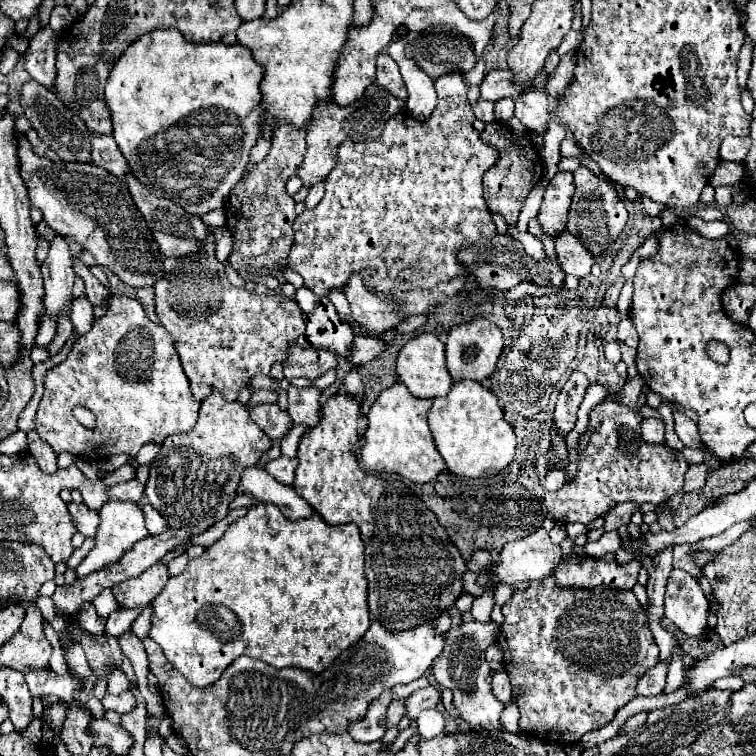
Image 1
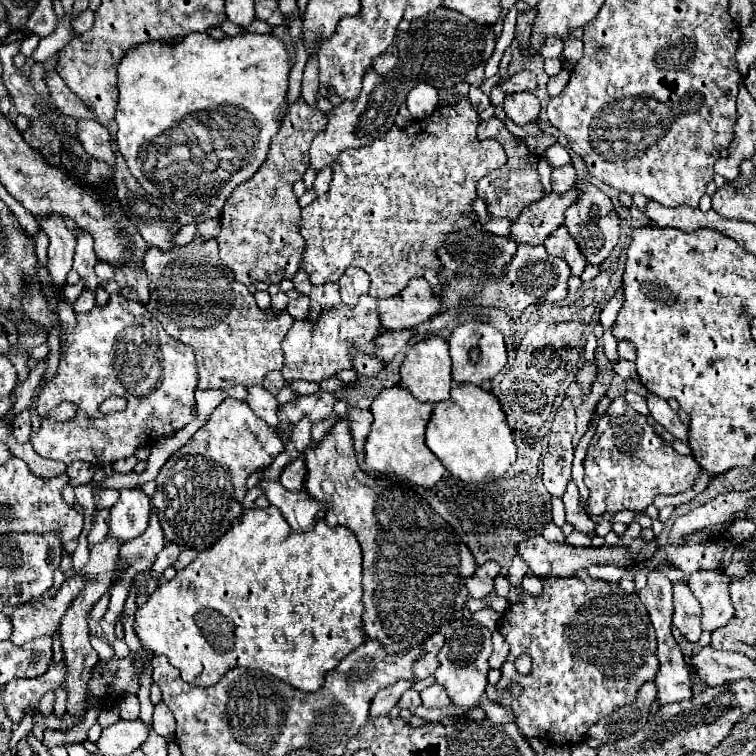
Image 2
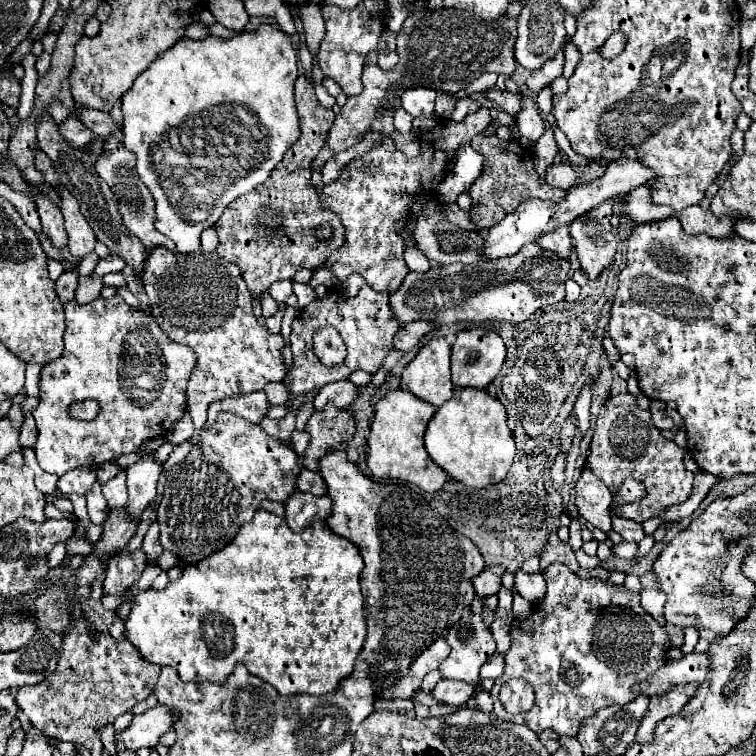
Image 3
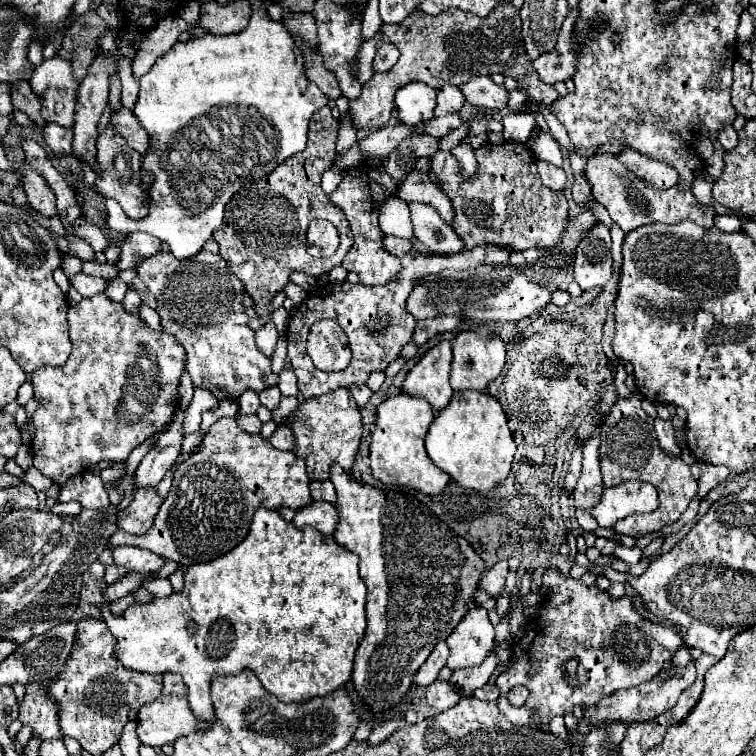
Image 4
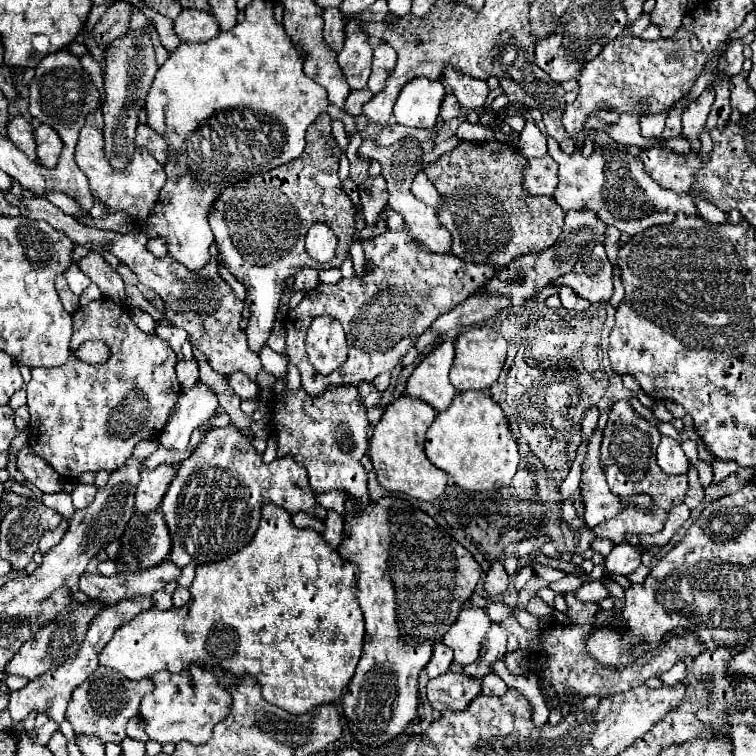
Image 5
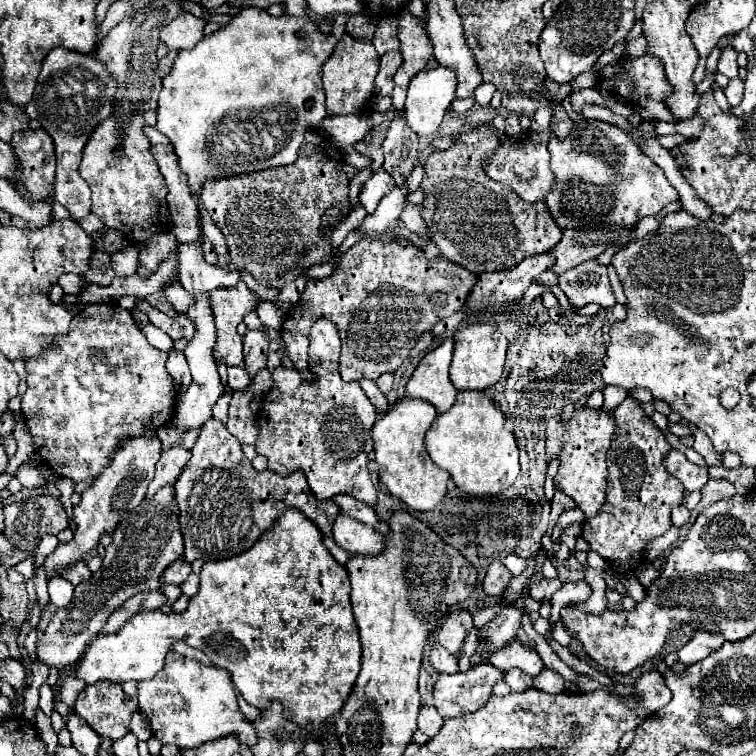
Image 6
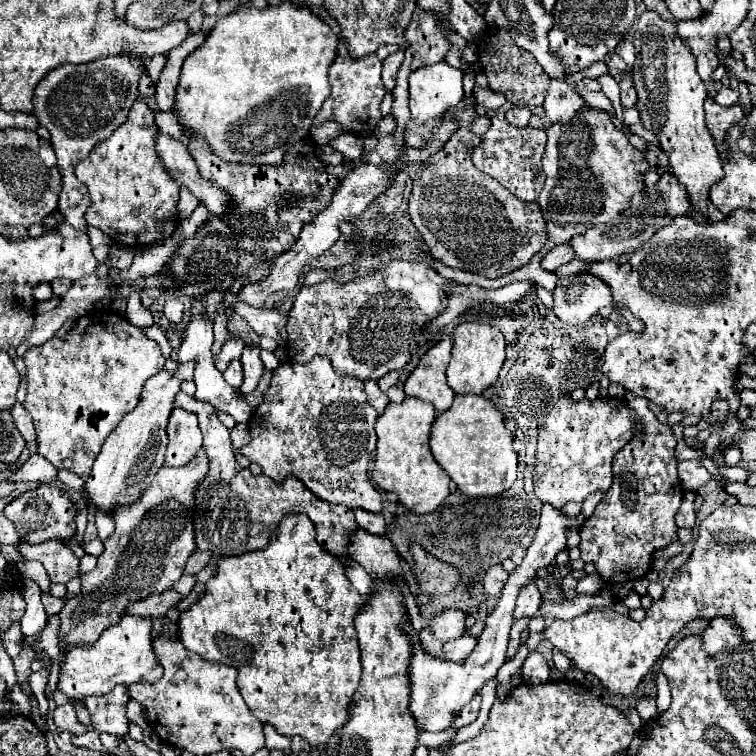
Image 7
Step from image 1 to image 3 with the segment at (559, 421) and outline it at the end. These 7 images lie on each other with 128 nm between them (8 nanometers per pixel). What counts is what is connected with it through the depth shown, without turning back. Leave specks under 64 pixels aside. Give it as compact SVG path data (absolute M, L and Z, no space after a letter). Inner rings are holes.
M558 454L550 474L552 474L552 482L554 482L554 488L560 490L562 488L562 482L564 482L564 464L566 464L566 454Z

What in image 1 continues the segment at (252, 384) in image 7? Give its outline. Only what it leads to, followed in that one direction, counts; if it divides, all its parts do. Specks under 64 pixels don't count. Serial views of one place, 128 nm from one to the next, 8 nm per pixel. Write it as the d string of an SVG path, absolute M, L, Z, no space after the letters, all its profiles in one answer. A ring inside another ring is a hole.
M292 124L276 128L272 136L270 154L258 162L244 180L240 180L226 202L226 228L232 234L232 250L228 264L236 272L248 272L250 268L284 268L288 252L294 240L294 198L286 192L288 178L296 176L306 152L306 128L292 128Z

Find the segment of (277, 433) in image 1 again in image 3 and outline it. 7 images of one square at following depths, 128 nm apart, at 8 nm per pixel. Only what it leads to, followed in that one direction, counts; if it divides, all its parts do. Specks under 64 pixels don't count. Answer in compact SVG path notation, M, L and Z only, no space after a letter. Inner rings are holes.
M252 392L252 394L244 394L244 396L238 396L238 398L226 398L218 404L212 404L208 408L208 422L206 426L210 426L216 416L226 410L226 412L232 412L248 422L260 422L264 416L266 416L266 410L268 410L268 400L264 396L264 392ZM190 439L186 440L186 442L176 445L168 460L162 464L162 474L160 474L160 477L169 471L170 468L172 468L172 466L176 463L183 462L191 448Z

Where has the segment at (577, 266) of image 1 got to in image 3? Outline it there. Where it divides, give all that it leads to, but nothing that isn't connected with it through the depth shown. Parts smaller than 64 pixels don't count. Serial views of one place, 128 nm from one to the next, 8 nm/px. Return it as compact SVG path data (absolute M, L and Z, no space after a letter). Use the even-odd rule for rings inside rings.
M554 230L554 232L546 232L538 238L540 248L550 250L550 252L558 252L562 258L570 256L570 248L572 248L572 238L568 234L568 230Z

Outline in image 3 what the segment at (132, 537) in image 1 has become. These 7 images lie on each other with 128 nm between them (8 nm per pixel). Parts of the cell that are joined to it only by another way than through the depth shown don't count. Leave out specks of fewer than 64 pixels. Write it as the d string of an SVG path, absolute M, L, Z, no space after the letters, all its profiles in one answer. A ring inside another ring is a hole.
M144 456L130 468L126 468L128 476L128 504L126 510L132 516L140 516L140 512L148 506L148 502L156 496L158 478L162 474L162 464L154 460L154 456Z

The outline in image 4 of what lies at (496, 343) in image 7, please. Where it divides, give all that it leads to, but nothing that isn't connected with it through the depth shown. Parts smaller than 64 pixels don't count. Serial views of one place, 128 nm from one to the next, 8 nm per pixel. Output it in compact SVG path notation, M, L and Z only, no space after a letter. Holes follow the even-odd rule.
M474 328L460 332L452 342L452 352L454 352L454 360L451 363L450 386L454 390L466 390L466 388L486 390L488 384L496 380L504 368L504 356L506 356L504 342L498 336L490 334L488 330Z

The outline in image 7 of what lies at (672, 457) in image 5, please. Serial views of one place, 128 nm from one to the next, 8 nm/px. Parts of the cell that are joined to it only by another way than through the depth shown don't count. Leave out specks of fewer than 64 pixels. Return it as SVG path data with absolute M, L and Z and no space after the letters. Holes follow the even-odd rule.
M684 460L684 462L678 462L678 476L680 476L680 482L686 490L692 490L696 492L702 484L708 482L708 478L712 478L708 474L708 470L698 462L698 460Z

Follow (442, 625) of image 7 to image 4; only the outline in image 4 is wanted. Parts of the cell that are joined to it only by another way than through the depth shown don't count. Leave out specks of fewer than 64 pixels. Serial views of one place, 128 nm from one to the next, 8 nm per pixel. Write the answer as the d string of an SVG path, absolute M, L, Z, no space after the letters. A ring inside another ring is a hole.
M472 606L446 638L446 644L450 648L450 668L458 670L482 664L494 646L494 626L488 620L488 612L482 606Z

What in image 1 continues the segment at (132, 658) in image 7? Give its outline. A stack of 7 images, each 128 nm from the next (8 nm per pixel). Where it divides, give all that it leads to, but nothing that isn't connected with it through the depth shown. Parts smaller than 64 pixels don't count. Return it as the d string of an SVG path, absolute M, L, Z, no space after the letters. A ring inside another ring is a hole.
M258 504L258 508L250 508L244 518L230 524L226 534L206 548L200 558L190 560L182 574L172 576L162 594L152 600L152 610L148 638L164 650L168 662L196 688L214 684L238 656L258 658L276 668L290 666L320 674L370 628L364 542L356 524L330 526L318 514L292 522L274 504Z

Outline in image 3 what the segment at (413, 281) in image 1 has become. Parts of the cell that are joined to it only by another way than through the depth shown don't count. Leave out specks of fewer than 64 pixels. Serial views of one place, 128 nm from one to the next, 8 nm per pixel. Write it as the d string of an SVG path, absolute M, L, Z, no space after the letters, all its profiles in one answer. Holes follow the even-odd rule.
M480 108L480 112L468 114L462 122L438 122L420 138L422 154L418 158L404 156L394 146L392 138L386 138L380 146L374 146L362 158L346 164L338 180L326 184L320 192L320 200L328 208L332 208L346 226L346 244L326 260L326 268L330 268L338 276L338 280L346 280L350 274L356 272L374 290L390 294L396 292L396 288L400 288L404 276L408 274L408 268L402 258L404 240L396 234L394 224L398 220L404 220L408 230L414 230L416 214L420 212L420 208L436 198L436 194L432 194L432 176L444 176L456 150L490 124L490 110Z

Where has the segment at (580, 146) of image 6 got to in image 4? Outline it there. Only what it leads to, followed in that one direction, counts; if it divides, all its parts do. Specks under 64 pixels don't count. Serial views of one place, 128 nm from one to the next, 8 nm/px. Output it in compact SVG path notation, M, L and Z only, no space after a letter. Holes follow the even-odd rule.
M596 154L590 156L586 166L584 166L584 176L588 178L592 186L592 196L598 204L602 204L610 218L624 230L632 232L640 226L654 224L654 222L664 222L664 224L680 224L682 220L692 220L700 224L702 228L712 228L714 226L714 210L710 206L702 206L696 202L692 192L684 192L680 188L670 188L668 192L654 190L650 184L640 180L638 176L632 176L624 164L620 164L616 154Z

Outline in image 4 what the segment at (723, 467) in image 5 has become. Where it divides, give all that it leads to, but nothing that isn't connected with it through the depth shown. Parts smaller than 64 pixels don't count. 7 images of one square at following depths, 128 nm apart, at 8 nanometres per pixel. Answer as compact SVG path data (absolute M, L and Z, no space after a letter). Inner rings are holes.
M704 462L700 464L700 468L702 468L702 476L700 476L700 480L698 480L698 496L700 496L700 500L702 500L714 486L718 486L720 482L726 480L730 468L728 468L728 466L704 464Z

